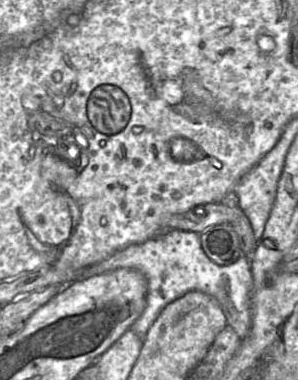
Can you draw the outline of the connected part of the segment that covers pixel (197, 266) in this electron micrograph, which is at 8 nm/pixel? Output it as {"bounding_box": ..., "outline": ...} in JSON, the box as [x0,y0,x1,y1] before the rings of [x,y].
{"bounding_box":[76,230,254,340],"outline":[[[168,230],[143,243],[127,246],[108,259],[81,269],[76,280],[120,268],[135,269],[147,280],[145,309],[130,328],[142,340],[164,307],[190,291],[201,291],[216,298],[224,312],[227,324],[237,335],[243,339],[249,334],[252,324],[250,305],[254,283],[251,260],[246,256],[241,255],[230,265],[218,265],[203,251],[200,234],[187,230]]]}

